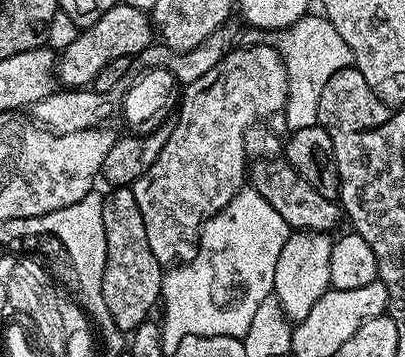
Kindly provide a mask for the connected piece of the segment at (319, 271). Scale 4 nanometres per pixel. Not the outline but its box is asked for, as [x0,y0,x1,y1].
[272,231,334,322]

